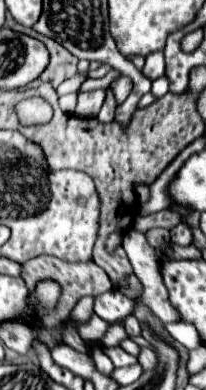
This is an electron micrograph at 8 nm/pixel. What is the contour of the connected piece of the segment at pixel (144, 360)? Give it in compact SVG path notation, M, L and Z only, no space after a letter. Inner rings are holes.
M141 347L140 354L138 355L138 363L143 368L150 368L153 370L157 366L157 357L156 354L147 347Z

